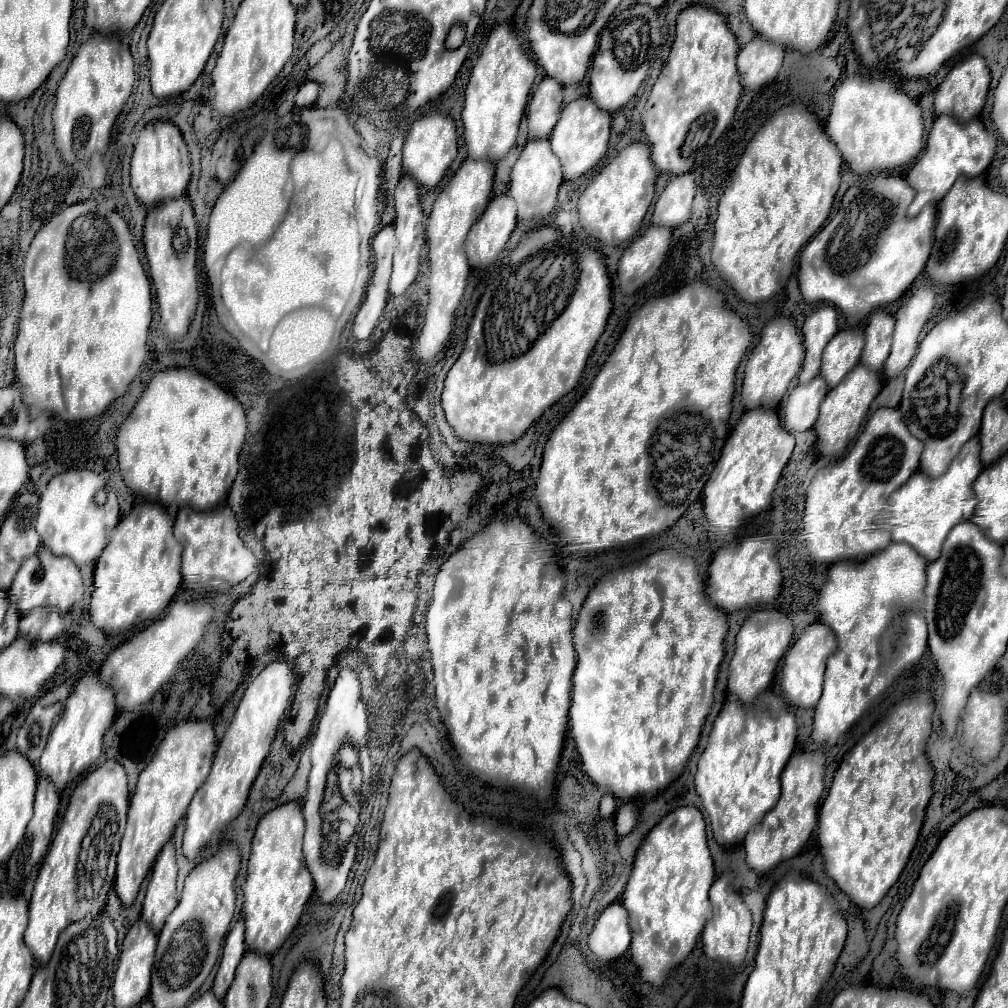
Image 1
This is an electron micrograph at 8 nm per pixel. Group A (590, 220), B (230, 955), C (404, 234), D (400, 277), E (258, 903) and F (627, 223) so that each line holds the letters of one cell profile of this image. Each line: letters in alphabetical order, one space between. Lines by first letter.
A F
B
C D
E

